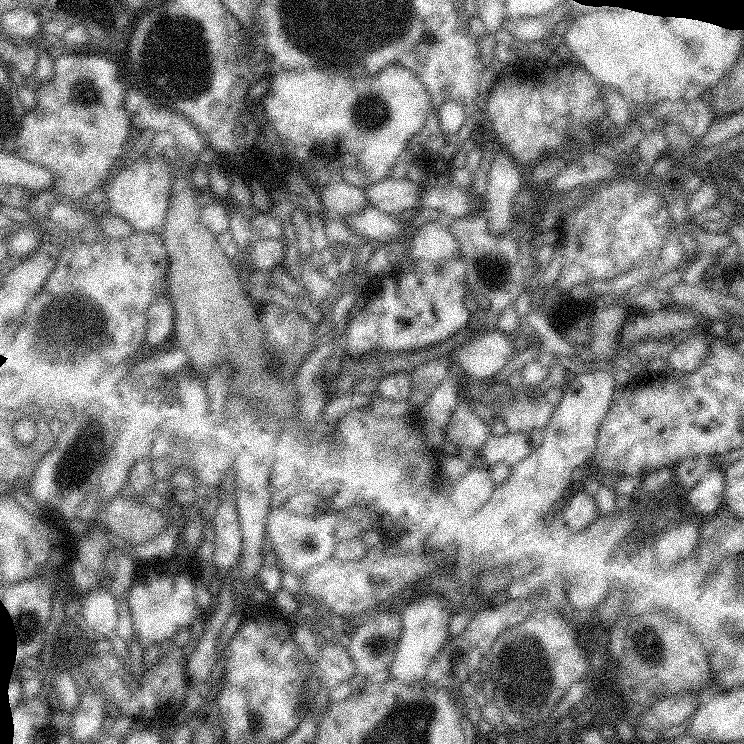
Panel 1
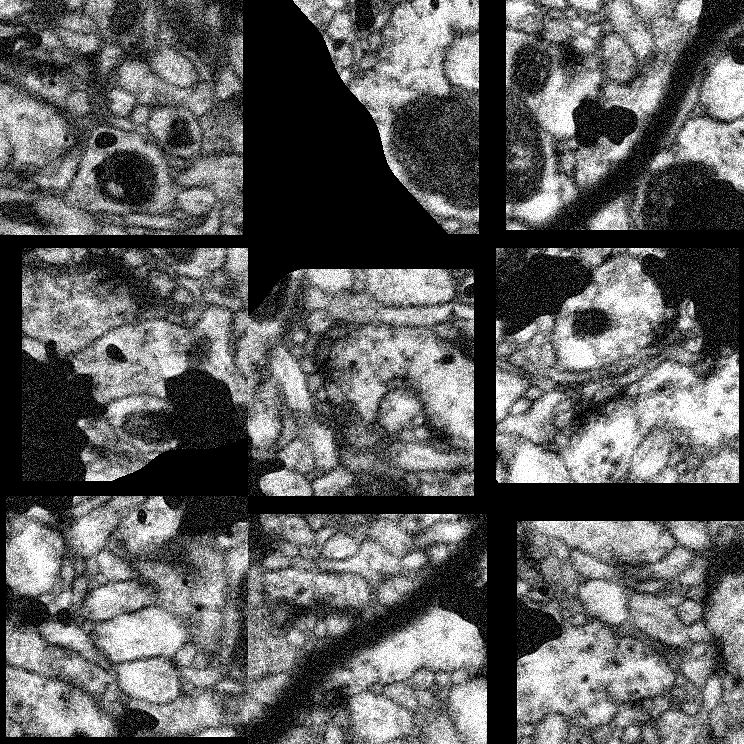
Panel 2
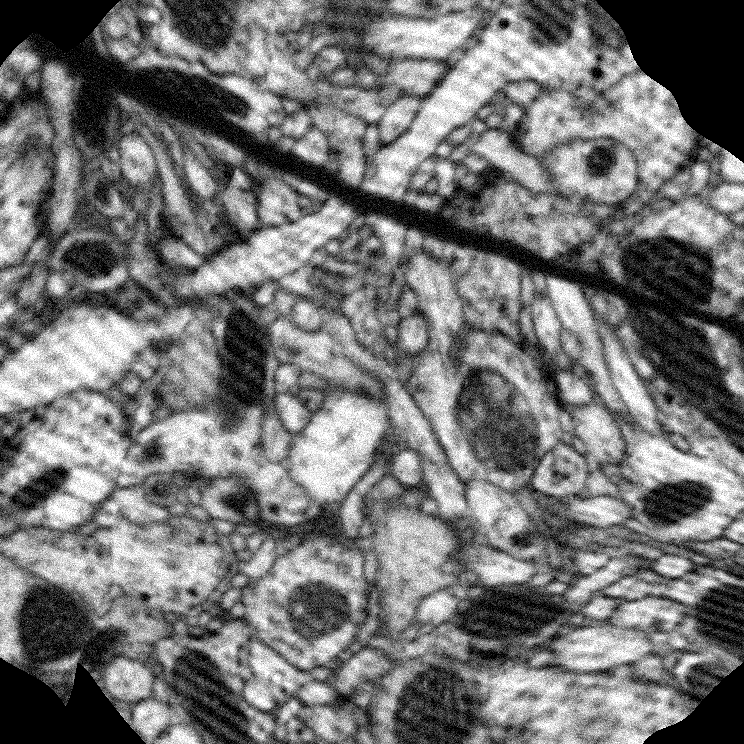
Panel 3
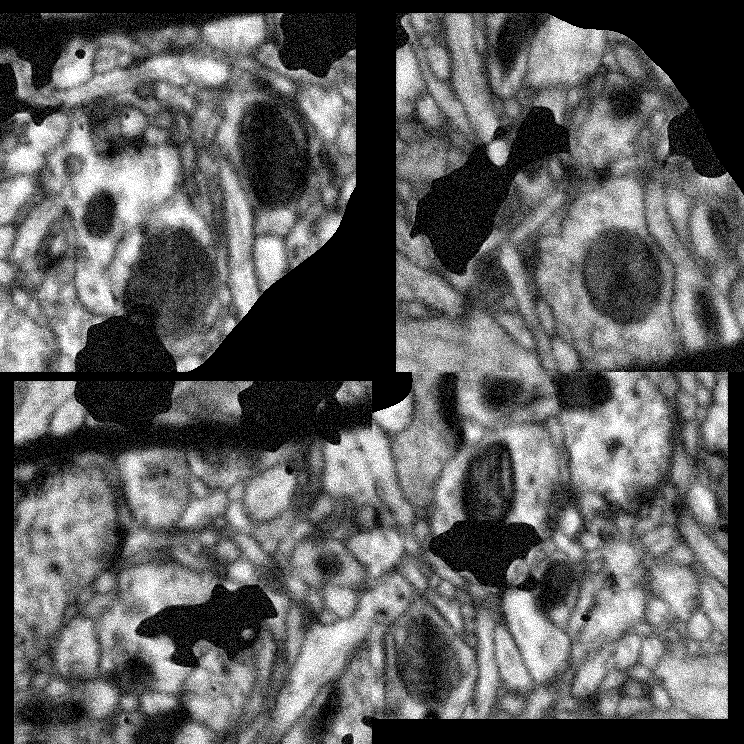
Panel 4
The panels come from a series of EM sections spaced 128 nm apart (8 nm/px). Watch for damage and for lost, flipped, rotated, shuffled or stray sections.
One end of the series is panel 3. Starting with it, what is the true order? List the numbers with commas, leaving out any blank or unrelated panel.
3, 4, 1, 2

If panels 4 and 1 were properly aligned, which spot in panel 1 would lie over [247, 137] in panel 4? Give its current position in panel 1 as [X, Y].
[186, 73]

